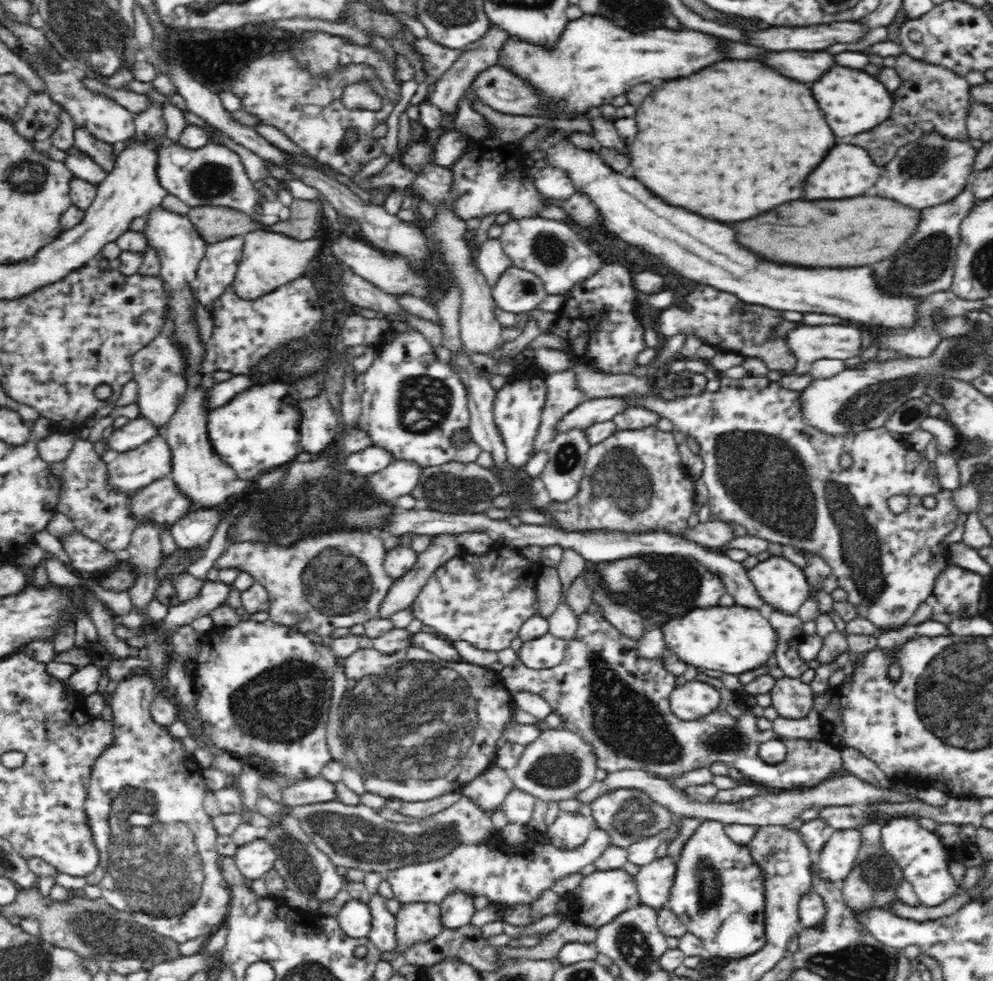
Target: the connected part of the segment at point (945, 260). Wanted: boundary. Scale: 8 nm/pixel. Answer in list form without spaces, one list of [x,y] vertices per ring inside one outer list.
[[[964,189],[955,199],[921,210],[920,222],[912,236],[895,252],[896,256],[872,264],[874,280],[879,289],[898,297],[921,298],[926,295],[951,288],[957,246],[959,226],[977,198]]]

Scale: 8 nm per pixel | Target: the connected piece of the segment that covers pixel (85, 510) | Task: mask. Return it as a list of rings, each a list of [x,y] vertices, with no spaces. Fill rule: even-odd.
[[[76,437],[64,464],[56,510],[72,519],[74,530],[104,545],[106,549],[112,552],[126,549],[132,531],[137,527],[137,520],[129,509],[129,495],[119,494],[106,483],[107,464],[94,451],[93,443],[89,439]]]

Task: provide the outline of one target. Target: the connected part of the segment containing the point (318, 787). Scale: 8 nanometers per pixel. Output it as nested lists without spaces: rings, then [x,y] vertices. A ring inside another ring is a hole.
[[[322,775],[287,784],[282,789],[284,804],[294,807],[337,800],[334,783]]]

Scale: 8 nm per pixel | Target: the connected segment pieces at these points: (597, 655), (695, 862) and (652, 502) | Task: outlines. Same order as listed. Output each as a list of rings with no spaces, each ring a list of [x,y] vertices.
[[[592,602],[584,614],[578,616],[579,626],[573,640],[568,641],[563,659],[553,667],[533,669],[522,662],[514,662],[505,666],[500,672],[500,678],[511,695],[518,692],[530,692],[544,698],[550,704],[552,713],[560,715],[562,726],[577,735],[580,735],[592,746],[596,755],[596,766],[608,773],[621,770],[644,770],[654,773],[658,778],[673,781],[685,772],[698,768],[709,768],[713,762],[725,762],[729,769],[736,769],[744,778],[770,786],[770,788],[784,788],[792,790],[808,786],[815,787],[838,770],[843,771],[842,751],[817,739],[792,740],[782,738],[786,745],[788,756],[780,763],[766,763],[758,755],[758,747],[762,742],[778,738],[772,730],[758,730],[756,716],[752,714],[742,696],[737,692],[726,690],[722,684],[721,675],[707,674],[706,678],[715,683],[721,692],[721,704],[714,712],[698,720],[682,720],[671,709],[669,697],[676,686],[676,675],[664,667],[662,657],[646,659],[638,655],[639,645],[637,640],[624,636],[617,626],[606,621],[600,607]]]
[[[702,820],[687,838],[675,861],[675,877],[667,907],[703,942],[708,957],[737,959],[765,944],[761,868],[753,862],[746,846],[733,842],[724,833],[724,823]]]
[[[657,426],[641,429],[617,429],[598,444],[592,445],[587,454],[585,475],[578,486],[578,492],[566,503],[554,503],[547,506],[545,512],[566,531],[589,531],[606,529],[624,533],[647,533],[665,531],[679,534],[688,527],[690,514],[696,512],[695,481],[682,464],[676,440],[671,432],[664,432]]]

